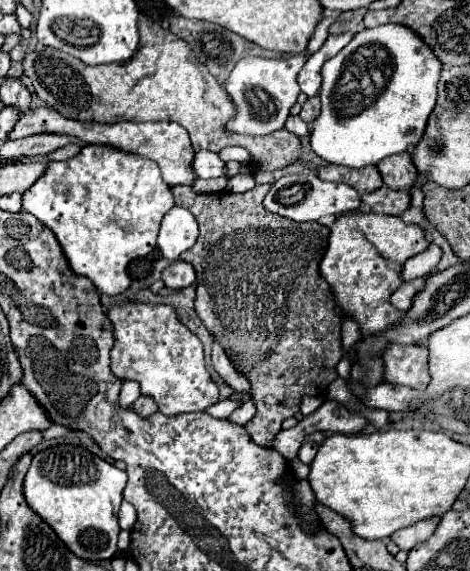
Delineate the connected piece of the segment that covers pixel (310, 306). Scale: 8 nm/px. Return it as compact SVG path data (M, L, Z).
M174 185L172 187L172 193L174 193L174 203L178 207L186 207L198 221L200 225L200 235L198 235L198 241L186 251L182 253L180 259L192 263L194 271L196 271L196 279L198 279L198 287L196 287L196 313L198 317L202 319L202 323L206 325L206 329L214 335L214 339L218 339L218 343L224 347L226 355L230 357L232 365L250 381L252 385L252 399L254 399L254 405L256 405L256 415L244 425L246 431L250 433L250 437L258 443L258 445L266 445L266 447L272 447L272 441L274 437L278 435L278 431L282 429L282 421L296 415L300 411L300 403L302 403L302 397L306 395L320 395L328 389L328 385L338 377L338 371L336 371L336 365L338 361L342 359L342 341L340 341L340 325L342 325L342 309L340 305L334 301L334 295L332 295L332 289L330 289L330 283L328 281L322 281L322 275L318 273L318 263L322 261L324 257L324 251L326 251L326 245L328 245L328 235L330 235L330 229L320 225L320 223L296 223L296 221L290 221L290 219L284 219L284 217L278 217L270 211L266 211L262 207L262 199L264 195L268 193L270 185L256 185L254 189L246 191L246 193L228 193L228 191L220 191L220 193L196 193L192 191L190 187L186 185Z

